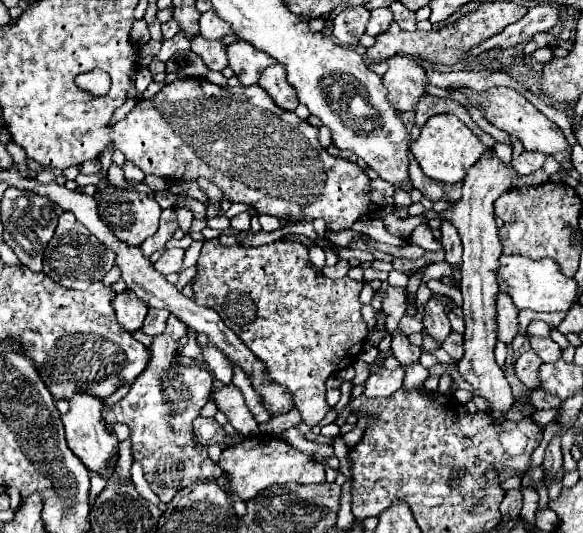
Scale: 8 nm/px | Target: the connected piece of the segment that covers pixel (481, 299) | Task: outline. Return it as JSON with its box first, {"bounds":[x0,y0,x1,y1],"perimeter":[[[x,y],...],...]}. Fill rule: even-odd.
{"bounds":[434,152,549,422],"perimeter":[[[494,152],[488,158],[480,158],[472,170],[468,170],[462,186],[462,200],[456,202],[446,212],[436,212],[434,218],[450,220],[462,240],[464,256],[462,256],[462,278],[460,278],[460,292],[464,296],[462,314],[464,314],[464,358],[458,364],[458,370],[464,380],[468,380],[474,388],[474,392],[482,398],[486,398],[492,404],[492,418],[494,422],[502,422],[506,410],[512,406],[512,390],[510,384],[500,370],[500,366],[494,362],[494,348],[496,348],[496,334],[498,334],[498,322],[496,322],[496,296],[498,296],[498,282],[496,282],[496,268],[498,268],[498,256],[502,254],[502,244],[498,240],[498,228],[496,228],[496,216],[494,216],[494,200],[500,198],[508,188],[514,186],[538,186],[546,183],[549,176],[541,168],[529,175],[518,174],[512,164],[504,164]]]}

